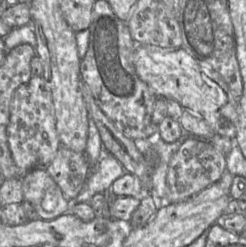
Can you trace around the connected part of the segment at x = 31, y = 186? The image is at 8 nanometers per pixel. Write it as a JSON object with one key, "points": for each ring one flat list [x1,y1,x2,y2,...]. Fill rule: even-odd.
{"points":[[46,168,30,170,22,176,23,197,38,213,38,219,53,220,71,210,71,204]]}

